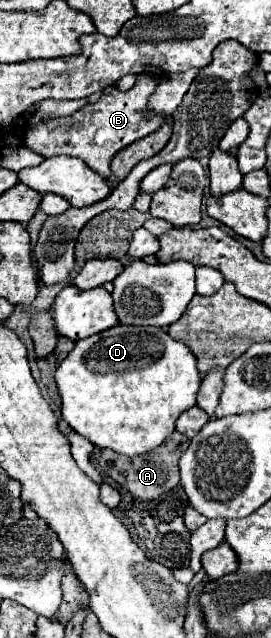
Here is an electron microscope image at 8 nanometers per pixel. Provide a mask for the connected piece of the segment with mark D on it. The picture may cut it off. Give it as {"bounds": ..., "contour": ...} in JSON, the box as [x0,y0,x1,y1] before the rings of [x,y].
{"bounds":[56,326,200,456],"contour":[[[114,326],[108,332],[78,340],[56,370],[62,398],[62,418],[98,448],[138,456],[160,446],[172,432],[180,412],[196,404],[200,372],[184,342],[168,336],[166,328]]]}

